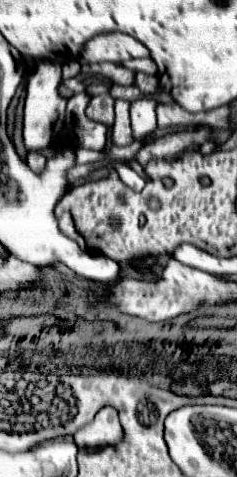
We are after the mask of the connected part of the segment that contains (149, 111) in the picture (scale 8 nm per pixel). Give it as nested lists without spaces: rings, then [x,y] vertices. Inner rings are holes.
[[[138,99],[132,101],[130,107],[130,117],[132,117],[132,131],[134,131],[134,139],[144,139],[148,133],[152,133],[156,129],[156,101],[152,99]]]

